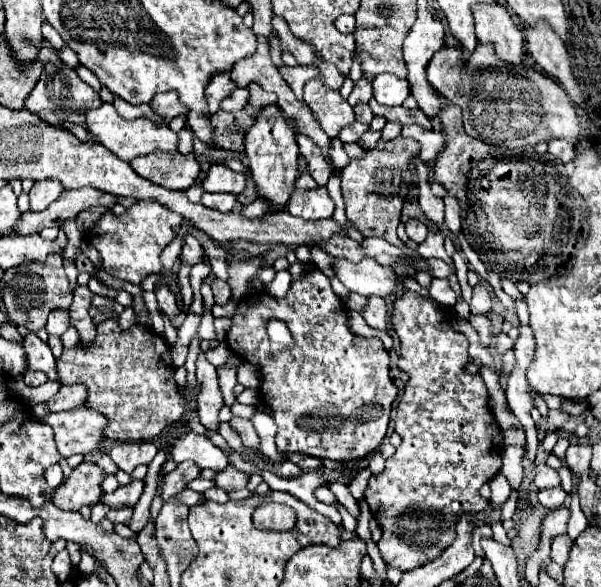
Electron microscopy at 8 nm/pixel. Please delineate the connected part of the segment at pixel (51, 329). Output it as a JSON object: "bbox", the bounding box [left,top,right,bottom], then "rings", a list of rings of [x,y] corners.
{"bbox":[46,310,70,336],"rings":[[[56,310],[56,312],[50,312],[48,316],[48,324],[46,324],[46,330],[48,334],[58,334],[62,336],[70,326],[70,320],[68,320],[68,310]]]}

